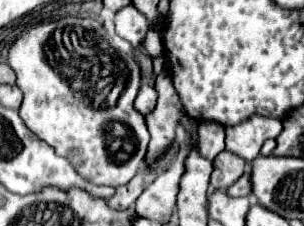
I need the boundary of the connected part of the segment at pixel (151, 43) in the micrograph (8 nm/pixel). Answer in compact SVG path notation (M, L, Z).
M153 28L147 32L147 38L145 38L145 42L143 42L143 48L147 50L147 54L149 54L151 58L155 58L155 56L159 56L159 54L163 52L163 42L161 42L161 38L153 32Z

